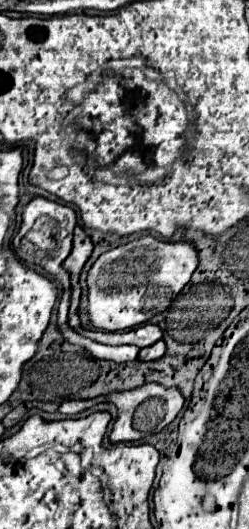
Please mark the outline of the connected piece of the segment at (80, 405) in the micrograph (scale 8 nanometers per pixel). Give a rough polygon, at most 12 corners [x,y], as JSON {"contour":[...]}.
{"contour":[[87,400],[61,404],[59,412],[67,416],[87,410]]}

